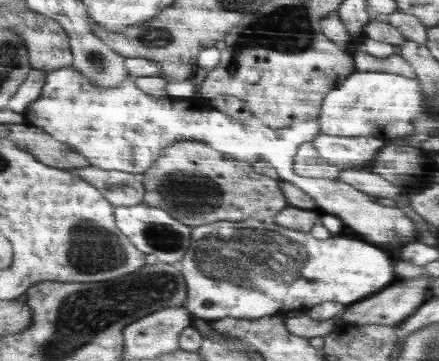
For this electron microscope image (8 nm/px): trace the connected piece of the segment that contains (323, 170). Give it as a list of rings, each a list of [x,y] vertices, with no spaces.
[[[312,141],[302,143],[297,148],[294,170],[298,176],[323,179],[334,179],[341,173],[341,168],[327,163],[318,154]]]

